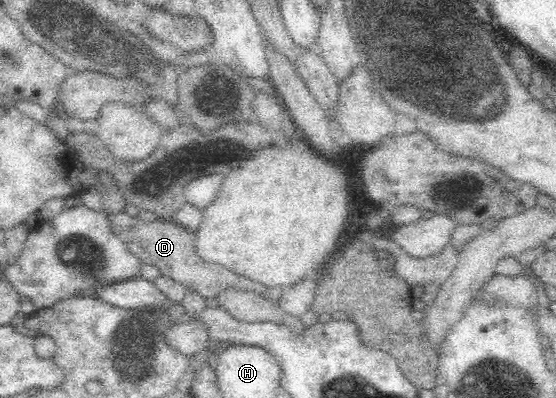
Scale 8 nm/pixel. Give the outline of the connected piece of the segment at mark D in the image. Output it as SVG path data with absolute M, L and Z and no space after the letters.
M109 215L108 217L111 221L112 231L135 256L139 257L139 260L152 265L156 273L166 274L177 282L183 282L185 286L201 288L197 292L201 292L203 298L209 298L209 296L213 298L217 294L234 290L233 286L237 284L235 280L239 280L239 278L235 278L235 274L231 274L227 268L221 266L221 282L217 282L217 276L215 276L217 268L211 268L195 252L195 238L197 236L187 232L187 229L177 225L171 218L147 222L131 215Z

